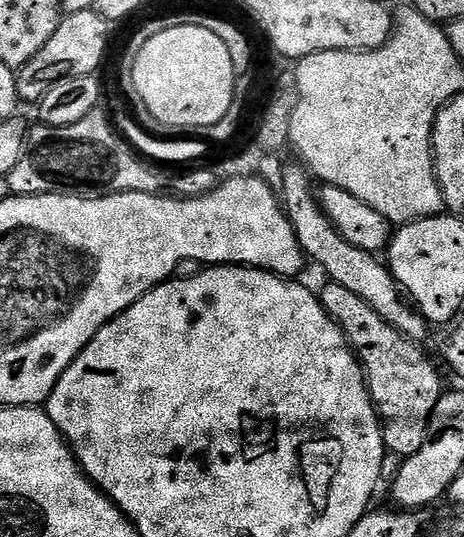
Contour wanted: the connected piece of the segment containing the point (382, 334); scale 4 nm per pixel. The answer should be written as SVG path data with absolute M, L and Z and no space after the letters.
M324 283L318 289L318 296L326 315L330 315L344 332L344 338L364 369L368 394L376 404L376 414L384 431L385 450L389 454L397 453L400 459L414 456L422 443L426 443L428 424L442 396L440 373L435 363L420 350L423 348L417 342L390 327L390 323L386 323L370 303L358 299L358 295L342 287L342 283Z

